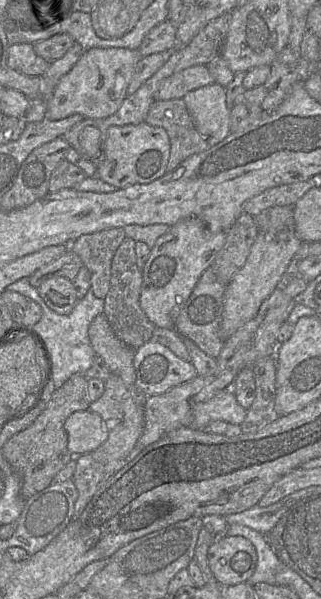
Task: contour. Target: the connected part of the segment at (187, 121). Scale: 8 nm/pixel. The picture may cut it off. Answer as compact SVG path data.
M181 99L155 101L150 107L145 122L151 126L162 127L170 139L170 157L166 173L173 171L189 156L207 150L210 145L201 136Z

